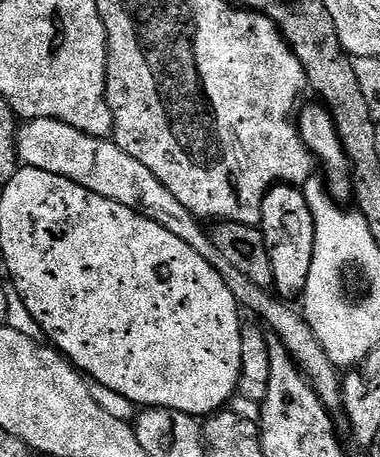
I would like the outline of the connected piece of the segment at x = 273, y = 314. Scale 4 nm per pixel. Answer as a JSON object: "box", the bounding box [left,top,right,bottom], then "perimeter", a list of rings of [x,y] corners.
{"box":[17,118,341,408],"perimeter":[[[33,118],[24,121],[17,130],[17,153],[23,166],[32,166],[45,172],[53,172],[53,176],[65,176],[65,180],[73,180],[81,184],[81,188],[89,188],[89,192],[97,192],[97,196],[105,196],[105,200],[113,200],[117,204],[125,204],[125,208],[133,208],[141,216],[161,224],[161,228],[169,228],[177,240],[185,240],[197,256],[205,259],[215,269],[217,276],[225,280],[225,288],[233,292],[244,311],[252,310],[257,317],[263,318],[262,325],[283,344],[288,354],[295,360],[295,365],[307,375],[319,399],[329,408],[335,408],[341,402],[341,378],[337,376],[337,367],[331,363],[325,348],[317,340],[313,328],[298,309],[286,306],[279,298],[271,295],[270,289],[253,284],[249,276],[237,272],[233,268],[233,260],[228,260],[225,252],[217,248],[214,237],[206,230],[204,223],[195,217],[153,172],[149,172],[140,158],[129,156],[114,140],[94,138],[77,128],[69,128],[69,124],[61,124],[57,120]]]}

